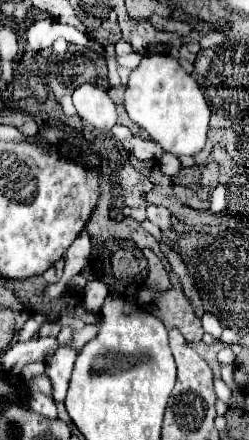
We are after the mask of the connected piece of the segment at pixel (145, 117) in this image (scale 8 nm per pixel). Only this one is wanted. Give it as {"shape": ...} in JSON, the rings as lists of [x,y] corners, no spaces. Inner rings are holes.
{"shape":[[[146,55],[142,63],[130,73],[130,81],[124,93],[124,107],[130,119],[148,131],[166,153],[176,157],[196,155],[206,143],[206,131],[210,121],[210,107],[202,95],[196,79],[186,73],[170,55]]]}

